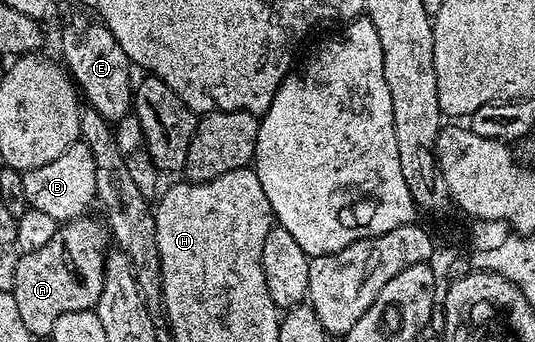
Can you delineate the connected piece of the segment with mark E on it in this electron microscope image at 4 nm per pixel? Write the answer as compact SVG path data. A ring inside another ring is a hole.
M103 23L81 25L73 33L73 50L63 58L77 87L95 112L109 123L116 123L130 112L133 104L134 82L129 82L129 57L119 47L115 35Z

